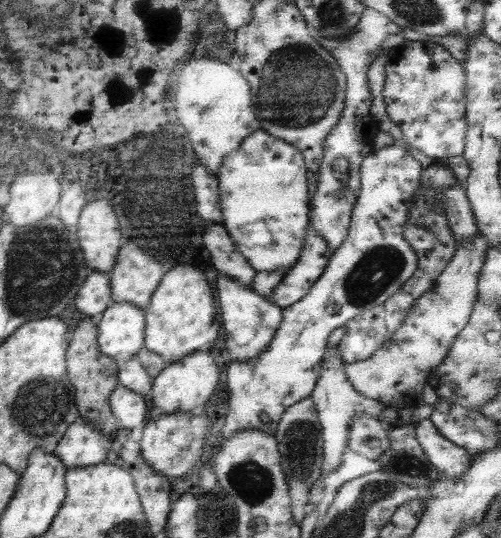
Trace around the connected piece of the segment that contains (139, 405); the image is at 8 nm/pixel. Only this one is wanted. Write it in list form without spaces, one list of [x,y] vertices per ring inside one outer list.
[[[118,384],[109,400],[112,413],[120,421],[119,425],[122,429],[132,430],[148,419],[144,397],[130,391],[129,388]]]

